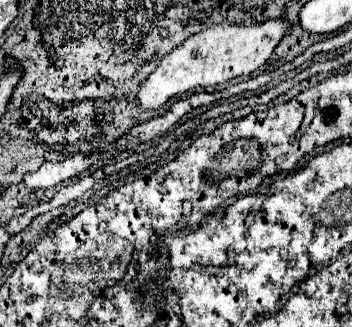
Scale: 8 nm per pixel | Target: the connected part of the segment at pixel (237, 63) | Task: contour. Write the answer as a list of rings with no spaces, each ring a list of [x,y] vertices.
[[[278,18],[254,26],[210,26],[200,34],[190,36],[162,60],[162,64],[148,76],[146,82],[142,82],[138,92],[140,108],[158,110],[170,98],[186,94],[198,86],[216,86],[232,78],[252,74],[272,56],[274,48],[290,28],[292,24],[288,20]]]

